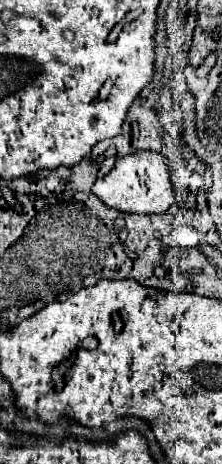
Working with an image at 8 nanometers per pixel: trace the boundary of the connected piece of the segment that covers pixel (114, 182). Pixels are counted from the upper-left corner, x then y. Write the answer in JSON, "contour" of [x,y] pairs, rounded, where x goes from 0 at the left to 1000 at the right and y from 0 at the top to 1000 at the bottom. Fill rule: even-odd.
{"contour":[[[671,323],[608,328],[590,336],[536,341],[518,362],[473,384],[446,384],[410,414],[482,444],[545,453],[554,459],[599,461],[734,461],[779,435],[806,438],[820,427],[865,416],[860,394],[878,377],[874,366],[842,349],[815,349],[829,362],[829,399],[788,409],[775,401],[761,371],[752,371],[752,341],[734,332],[698,332]]]}

